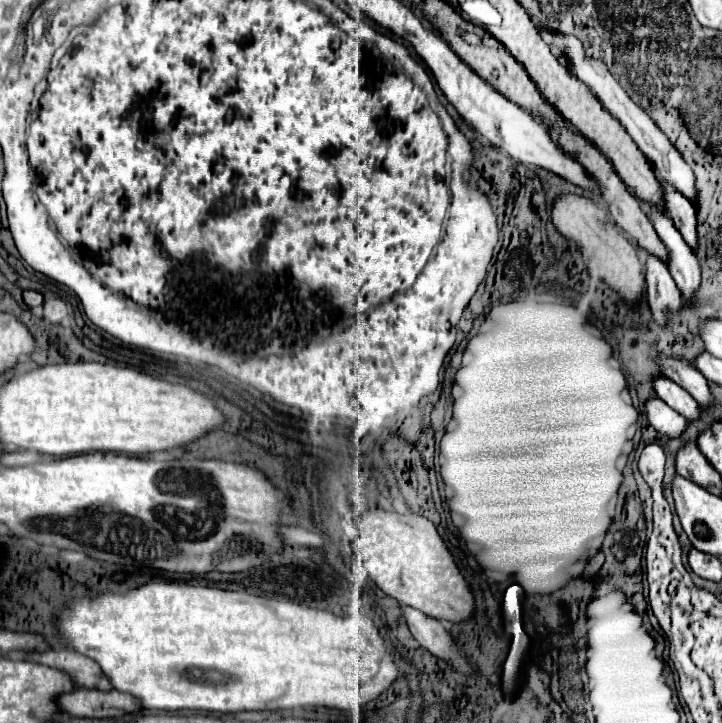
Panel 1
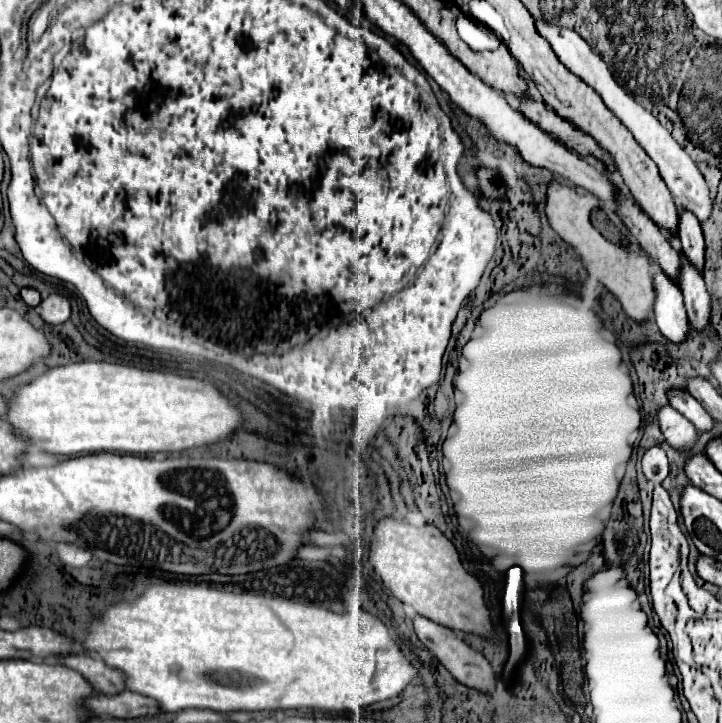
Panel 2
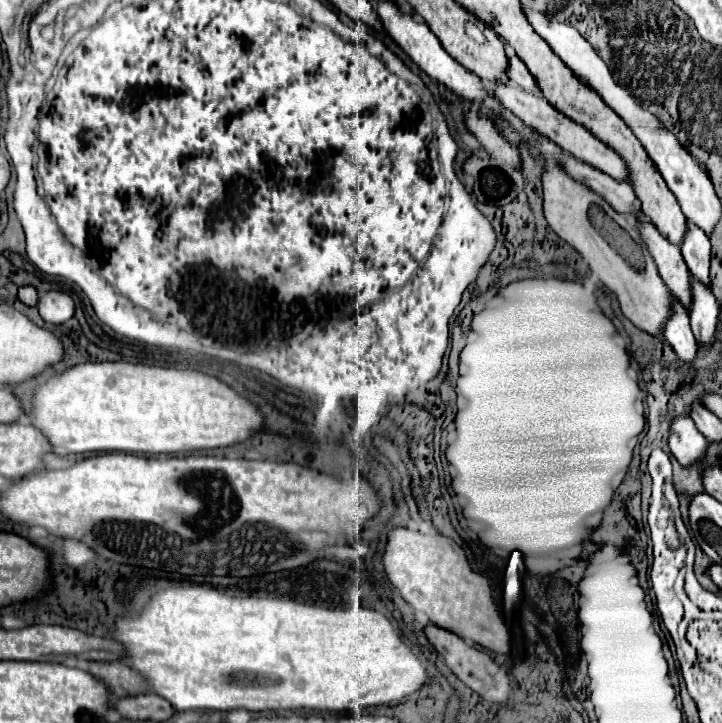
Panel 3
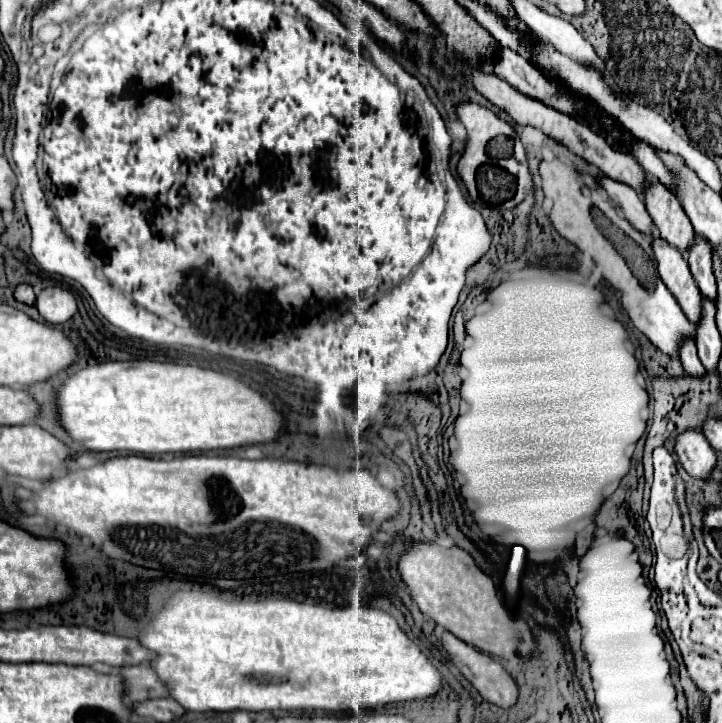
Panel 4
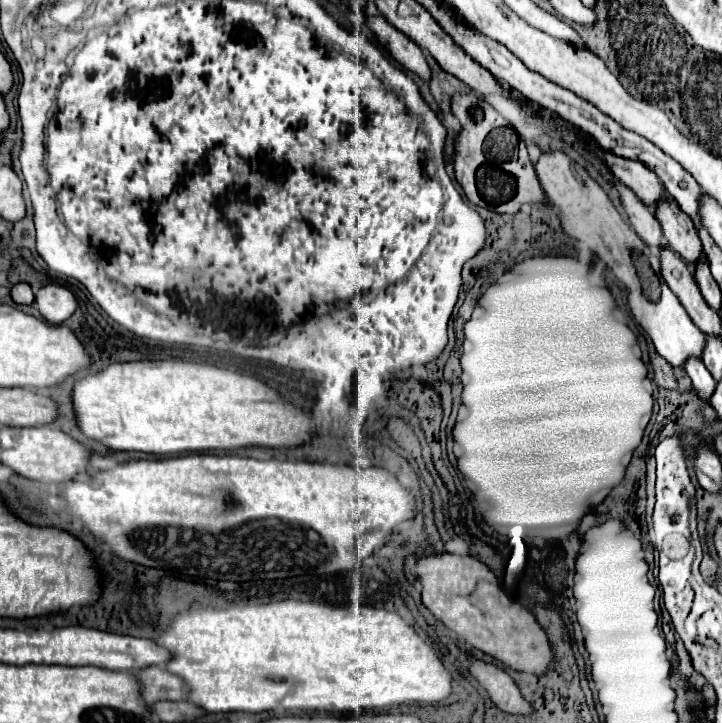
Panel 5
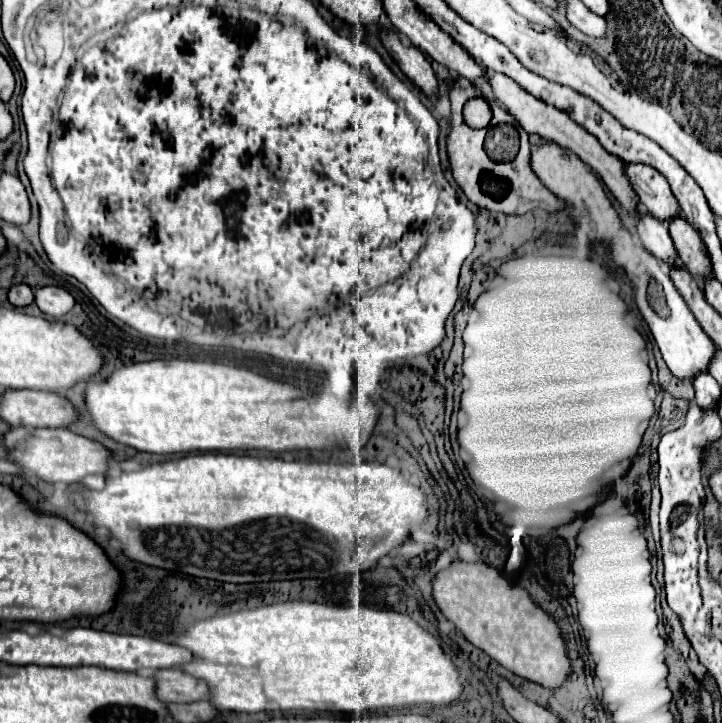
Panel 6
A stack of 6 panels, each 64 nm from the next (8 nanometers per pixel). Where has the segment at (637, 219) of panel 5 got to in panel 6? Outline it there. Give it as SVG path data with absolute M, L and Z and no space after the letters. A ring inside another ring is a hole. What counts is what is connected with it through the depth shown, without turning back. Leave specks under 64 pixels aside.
M644 214L638 220L638 236L644 248L648 248L648 252L654 258L658 258L662 264L666 264L668 268L682 266L678 252L674 248L674 242L670 238L670 232L668 232L668 224L656 220L652 214Z

